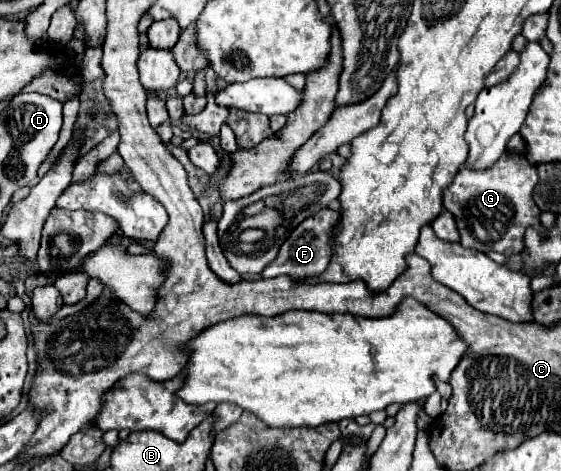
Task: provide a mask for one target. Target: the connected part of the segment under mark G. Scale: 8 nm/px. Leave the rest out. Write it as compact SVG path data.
M506 153L494 169L486 173L470 173L470 169L460 169L450 187L444 193L444 207L456 217L460 243L468 249L482 253L498 251L504 255L516 255L524 251L526 229L544 231L540 223L540 209L532 199L534 185L538 183L536 167L522 153Z

